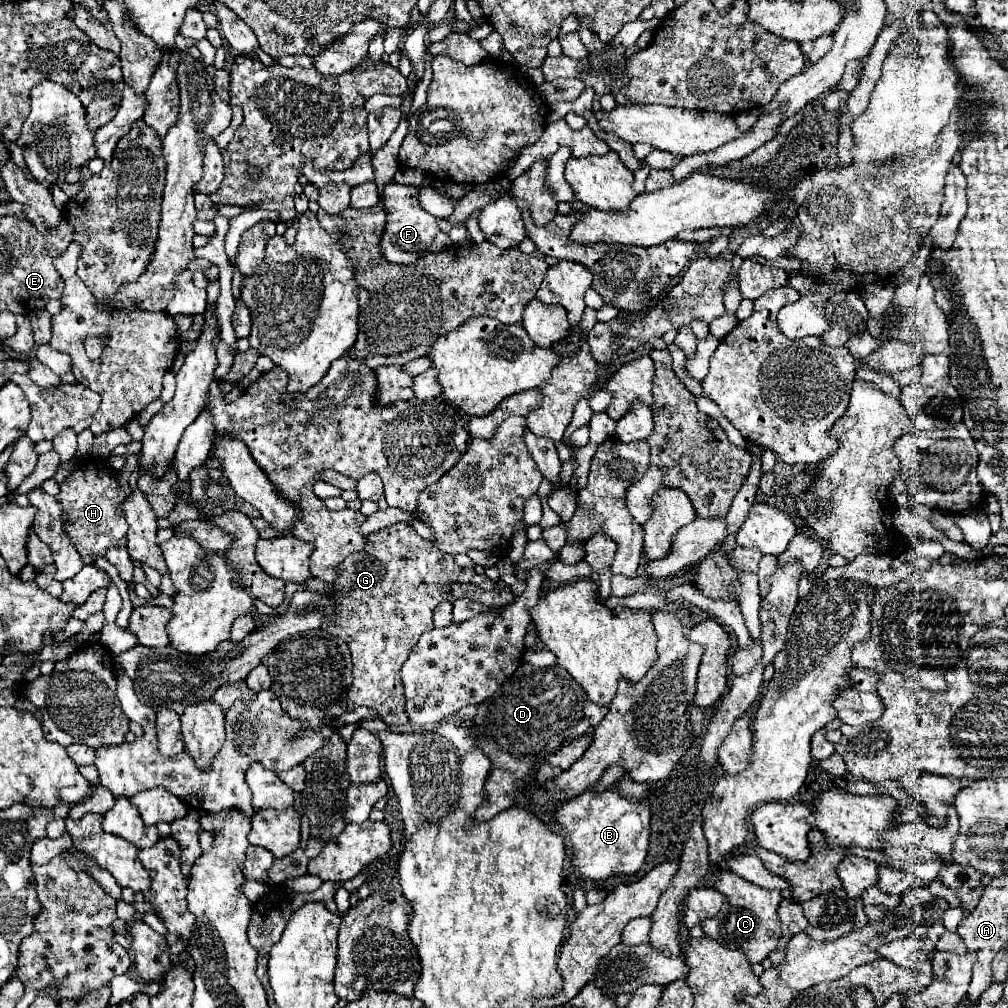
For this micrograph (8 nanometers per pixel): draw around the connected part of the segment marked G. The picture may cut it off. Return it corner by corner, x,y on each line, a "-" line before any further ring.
397,523
367,535
365,547
341,563
339,577
333,581
331,593
335,599
335,611
333,615
327,615
321,625
325,633
341,637
353,655
353,685
347,695
347,709
365,705
377,711
379,719
385,721
391,729
407,723
407,715
403,711
401,665
419,641
419,635
427,629
433,629
433,611
439,603
443,603
443,595
439,595
439,583
473,583
486,591
496,586
485,574
477,575
473,569
457,567
453,555
435,551
431,541
415,535
417,531
407,523

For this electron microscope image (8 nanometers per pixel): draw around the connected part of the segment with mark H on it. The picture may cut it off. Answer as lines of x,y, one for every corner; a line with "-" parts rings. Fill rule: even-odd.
91,455
87,461
77,461
71,475
61,483
57,501
63,507
63,521
67,525
65,533
81,557
99,557
107,551
107,547
125,547
127,543
127,519
123,515
123,503
127,495
131,495
131,487
121,485
117,477
119,473
111,469
107,459

